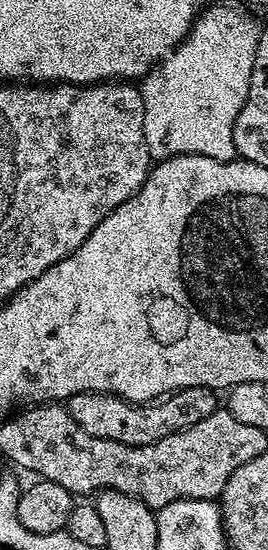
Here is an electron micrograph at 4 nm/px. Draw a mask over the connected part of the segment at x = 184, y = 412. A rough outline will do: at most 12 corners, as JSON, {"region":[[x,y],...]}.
{"region":[[213,387],[129,403],[98,391],[65,400],[92,437],[152,445],[219,410]]}

